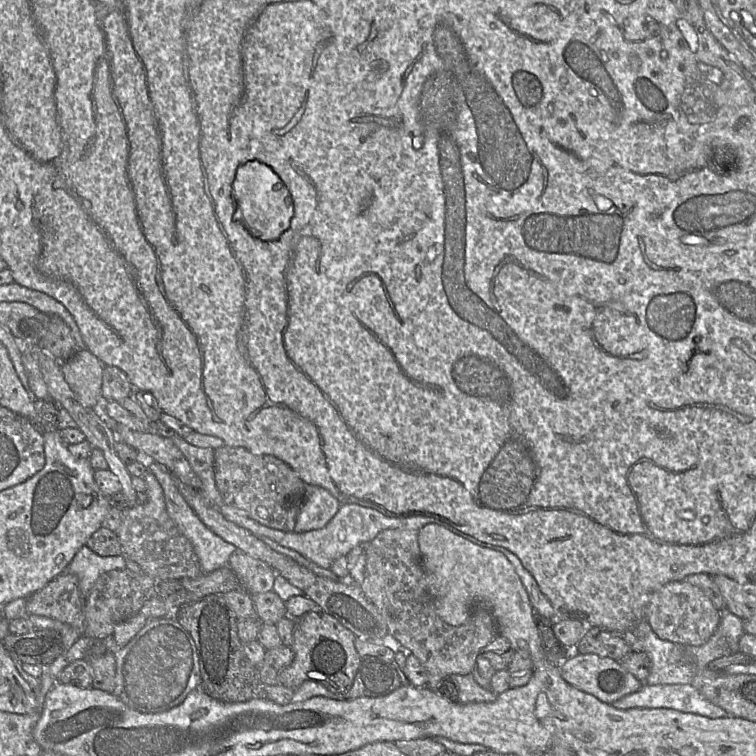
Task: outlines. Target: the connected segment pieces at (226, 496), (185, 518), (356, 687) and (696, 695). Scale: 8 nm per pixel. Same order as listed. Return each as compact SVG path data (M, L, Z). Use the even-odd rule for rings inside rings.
M242 447L215 450L215 481L221 503L238 508L269 528L291 532L307 499L306 484L284 461L271 455L255 455Z
M148 462L148 469L155 475L162 486L167 512L179 531L191 542L199 559L203 574L211 573L226 566L228 564L229 557L237 550L237 548L233 544L226 542L216 535L201 521L181 495L177 485L178 478L167 470L166 467L158 464L157 462Z
M363 658L345 700L359 697L382 697L401 686L395 661L383 662L378 658Z
M643 684L631 694L611 703L616 709L668 708L709 718L733 716L706 699L691 684Z

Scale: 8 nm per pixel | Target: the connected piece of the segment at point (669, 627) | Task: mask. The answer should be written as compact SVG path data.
M673 581L651 594L644 619L662 640L680 645L701 646L715 633L721 619L721 611L715 608L698 587L686 581Z

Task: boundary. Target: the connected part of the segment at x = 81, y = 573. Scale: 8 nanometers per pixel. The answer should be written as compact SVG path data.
M84 545L75 554L66 571L77 577L80 592L86 599L102 574L124 568L126 563L123 555L102 557Z

